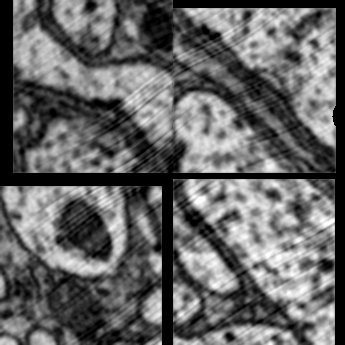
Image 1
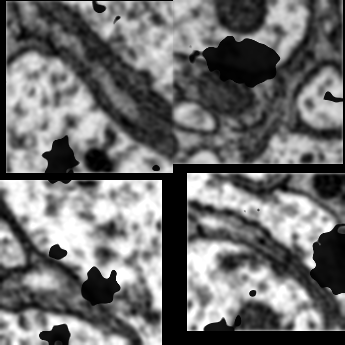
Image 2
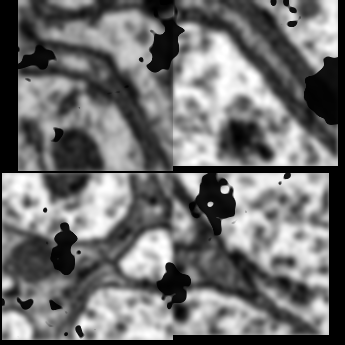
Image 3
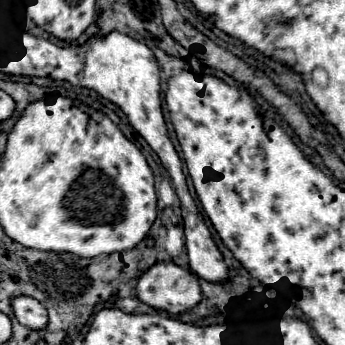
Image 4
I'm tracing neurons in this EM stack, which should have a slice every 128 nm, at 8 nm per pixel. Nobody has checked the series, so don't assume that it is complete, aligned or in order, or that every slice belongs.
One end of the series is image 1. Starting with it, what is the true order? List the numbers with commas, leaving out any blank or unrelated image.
1, 4, 2, 3

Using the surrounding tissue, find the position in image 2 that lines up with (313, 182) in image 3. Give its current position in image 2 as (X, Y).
(149, 201)

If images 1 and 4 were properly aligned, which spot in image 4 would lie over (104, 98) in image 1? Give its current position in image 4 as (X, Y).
(86, 85)

